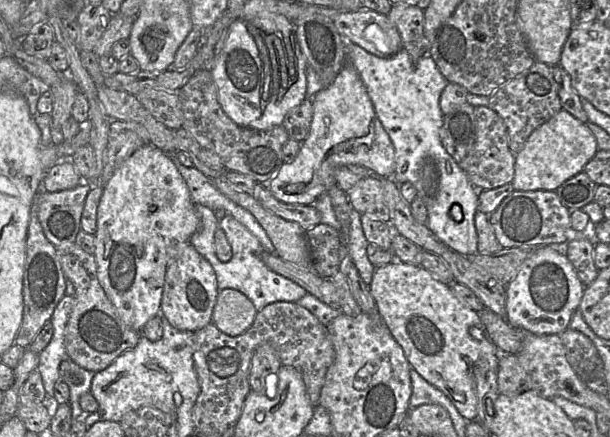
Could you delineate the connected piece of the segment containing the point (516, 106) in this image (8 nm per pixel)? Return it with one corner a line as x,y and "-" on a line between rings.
535,61
529,69
501,85
489,97
488,107
504,120
508,132
508,146
514,154
522,150
528,137
536,128
562,109
552,67

